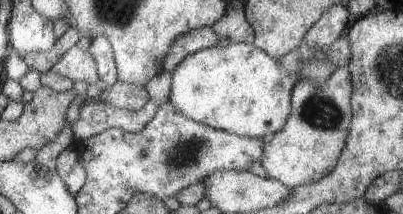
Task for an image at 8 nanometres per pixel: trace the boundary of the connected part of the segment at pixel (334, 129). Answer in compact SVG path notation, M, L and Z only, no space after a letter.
M347 66L337 68L321 84L309 80L297 80L291 88L291 114L285 126L265 138L261 166L271 176L271 180L281 182L289 190L295 186L315 184L323 180L339 162L339 156L349 138L351 126L351 74Z

